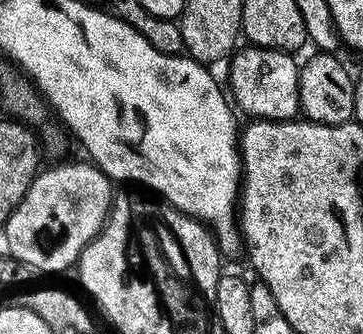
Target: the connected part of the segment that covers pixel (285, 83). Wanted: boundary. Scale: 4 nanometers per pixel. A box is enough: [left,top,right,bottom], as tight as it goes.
[231,45,301,123]

